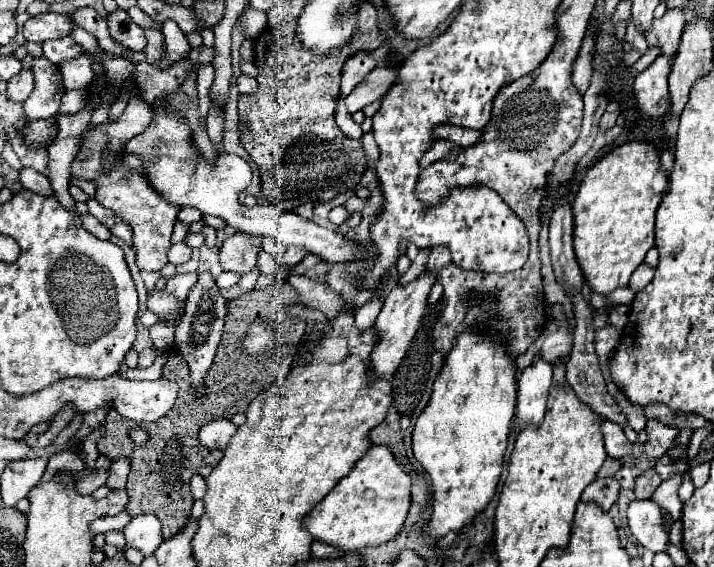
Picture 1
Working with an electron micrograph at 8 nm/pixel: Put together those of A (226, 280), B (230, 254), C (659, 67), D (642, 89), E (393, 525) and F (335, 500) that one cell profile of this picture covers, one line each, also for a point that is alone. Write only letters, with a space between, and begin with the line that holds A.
A
B
C D
E F

